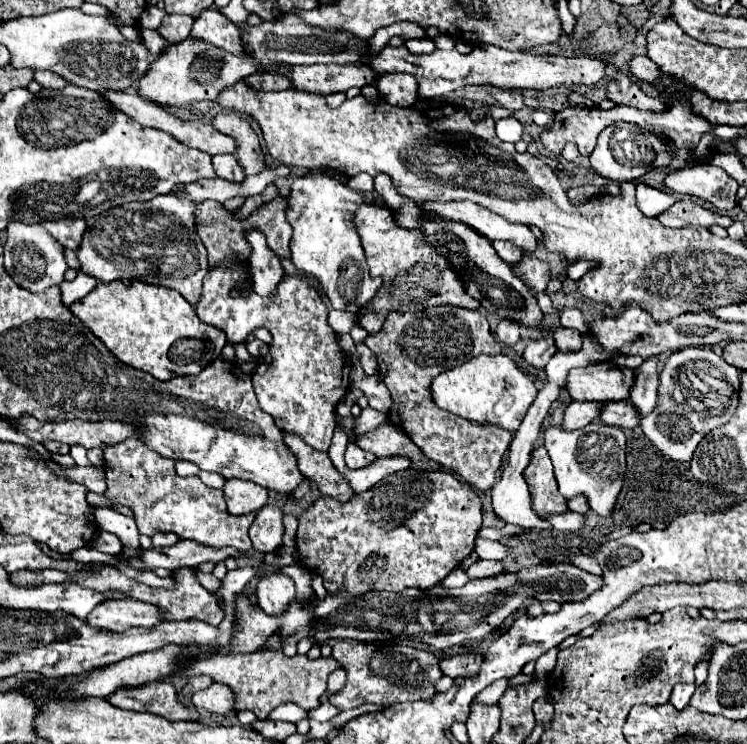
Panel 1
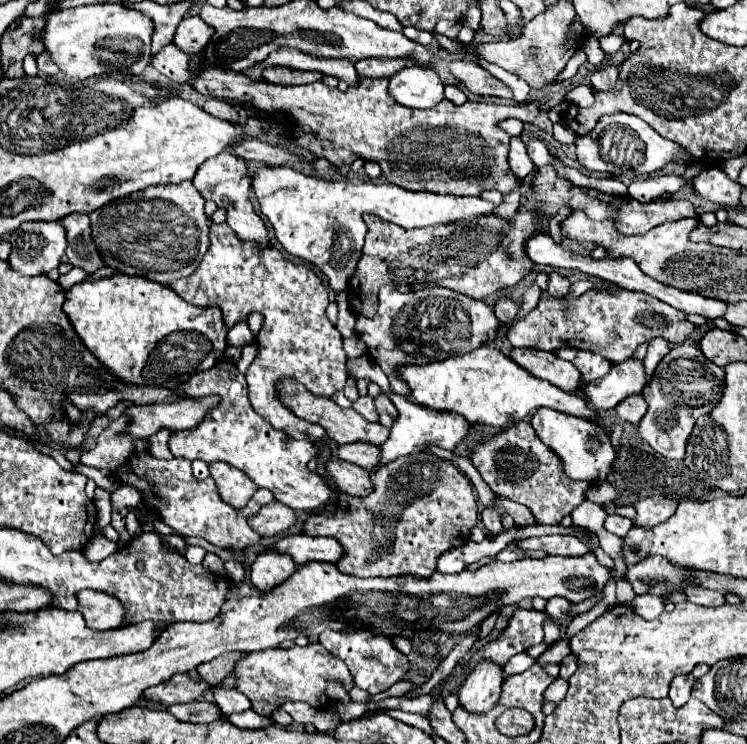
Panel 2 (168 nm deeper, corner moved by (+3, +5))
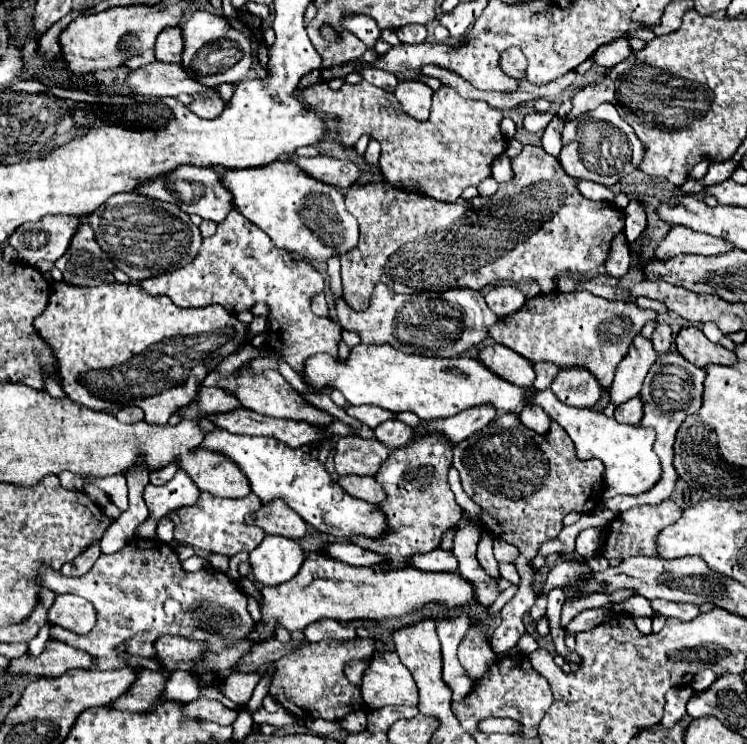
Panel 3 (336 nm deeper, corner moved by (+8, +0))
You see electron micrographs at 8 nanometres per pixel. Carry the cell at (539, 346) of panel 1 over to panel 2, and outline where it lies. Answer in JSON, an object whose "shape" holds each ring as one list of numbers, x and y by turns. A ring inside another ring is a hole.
{"shape":[[588,290,578,300,570,302,566,298,540,300,538,306,526,314,522,320,510,324,506,338,514,348,538,348,554,352,564,346,590,350,602,354,606,360,618,364,632,356,638,344,650,342,654,338,664,338,670,344,682,344,698,332,698,326,692,324,684,312,648,296,644,292,632,290,614,290,614,292,596,292],[564,306,570,310,564,312]]}

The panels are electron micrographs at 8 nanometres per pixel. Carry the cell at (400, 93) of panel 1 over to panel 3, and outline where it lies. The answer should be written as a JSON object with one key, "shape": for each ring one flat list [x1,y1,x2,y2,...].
{"shape":[[401,81,395,89,395,97,403,105,403,111,417,121,427,121,431,109,433,91,419,81]]}

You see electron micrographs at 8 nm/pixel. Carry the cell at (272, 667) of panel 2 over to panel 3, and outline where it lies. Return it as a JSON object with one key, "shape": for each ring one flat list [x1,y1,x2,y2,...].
{"shape":[[325,639,319,643,309,643,301,649,295,649,281,657,275,663,275,675,271,681,269,695,281,703,289,713,307,721,307,719,325,719,341,721,347,713,357,709,367,709,361,697,359,685,351,685,343,673,343,665,357,659,367,659,376,651,373,639,351,639,351,641,333,641]]}

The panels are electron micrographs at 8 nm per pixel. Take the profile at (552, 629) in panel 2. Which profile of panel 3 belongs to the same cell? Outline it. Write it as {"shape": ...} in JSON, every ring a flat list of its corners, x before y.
{"shape":[[539,591,537,593,537,599,535,599,535,605,531,607,531,611,529,611,529,615,537,621,539,617,543,617,545,615,545,593,543,591]]}

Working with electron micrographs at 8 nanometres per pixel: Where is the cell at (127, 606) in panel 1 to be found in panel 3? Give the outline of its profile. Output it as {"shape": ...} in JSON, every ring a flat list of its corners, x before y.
{"shape":[[57,595,53,607,49,609,49,623,61,625,63,629,69,629,73,633,85,635,93,629,97,617,93,605,75,595]]}

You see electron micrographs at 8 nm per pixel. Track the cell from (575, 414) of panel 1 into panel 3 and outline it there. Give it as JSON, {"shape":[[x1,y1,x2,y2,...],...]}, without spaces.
{"shape":[[639,333,631,343,629,353,623,357,623,361,617,367,613,387,609,389,611,401,621,405,623,401,637,397,641,391,643,379,649,367,655,363,655,359,657,359,657,353,653,349,653,343]]}

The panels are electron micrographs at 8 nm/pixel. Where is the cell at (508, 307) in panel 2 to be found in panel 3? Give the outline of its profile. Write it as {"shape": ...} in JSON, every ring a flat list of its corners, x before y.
{"shape":[[497,285,485,295,485,303,499,317,505,317,507,313,515,313,515,309,521,309,525,299,527,297,515,285]]}

